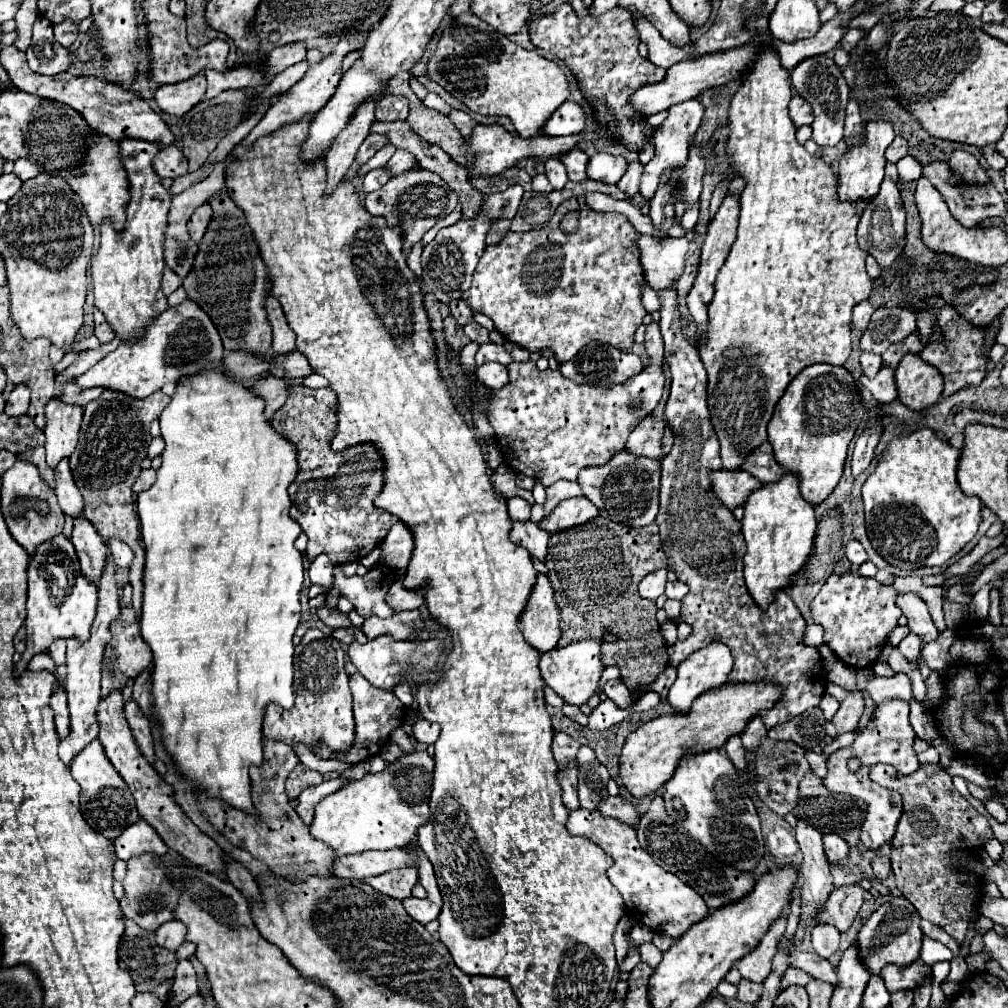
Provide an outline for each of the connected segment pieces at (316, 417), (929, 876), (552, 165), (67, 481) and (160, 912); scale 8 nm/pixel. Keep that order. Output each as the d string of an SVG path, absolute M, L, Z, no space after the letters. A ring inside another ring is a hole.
M290 385L290 397L286 399L286 405L278 409L270 421L274 431L284 435L290 443L296 445L298 453L298 475L288 487L290 493L290 517L300 523L302 531L308 535L308 547L306 557L312 561L320 553L326 553L334 565L342 565L346 561L360 561L366 557L374 547L378 547L390 527L398 523L396 515L390 515L388 511L382 511L374 507L374 499L382 493L384 483L384 459L382 453L372 443L362 443L358 447L348 447L346 451L332 451L330 441L336 431L336 395L330 389L310 389L304 385ZM336 477L336 483L310 483L310 479L330 479Z
M924 763L910 776L900 775L890 765L874 765L870 779L882 787L896 789L904 799L904 813L890 841L890 861L898 889L916 907L922 919L940 925L962 945L968 933L968 919L978 911L978 901L982 899L980 885L984 879L974 871L950 865L948 853L952 847L964 853L980 849L984 841L992 837L988 821L956 791L948 771L936 763Z
M548 159L544 163L546 167L546 177L552 183L554 189L562 189L568 183L568 175L566 175L566 167L562 165L560 159Z
M62 459L62 463L58 463L58 467L54 469L54 481L56 481L56 497L58 497L58 505L60 509L70 515L70 517L78 517L82 513L82 495L78 493L78 487L72 479L70 467L68 467L68 459Z
M144 853L138 857L132 857L128 861L128 875L122 881L126 895L120 899L120 907L126 919L132 919L136 925L144 927L146 931L156 931L162 923L174 919L172 911L178 903L178 891L170 887L166 879L164 867L158 867L158 861L170 861L168 857L158 857L154 853Z

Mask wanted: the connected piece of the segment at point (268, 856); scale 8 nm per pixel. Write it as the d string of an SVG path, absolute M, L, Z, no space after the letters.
M264 737L264 765L262 767L252 767L250 769L250 779L252 779L252 801L254 807L260 813L260 819L254 819L242 811L236 811L224 803L220 803L218 799L210 799L206 795L198 795L198 807L200 811L208 817L210 823L214 823L214 827L236 847L248 851L254 859L266 863L276 875L282 875L294 883L304 883L308 877L332 877L332 865L336 861L334 851L330 851L330 847L326 847L326 843L320 843L318 839L314 839L310 835L308 825L298 817L298 813L288 805L288 795L284 793L284 781L290 775L290 771L298 765L298 755L294 753L292 747L280 743L280 741L270 741Z

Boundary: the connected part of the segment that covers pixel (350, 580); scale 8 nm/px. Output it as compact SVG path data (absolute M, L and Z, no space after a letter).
M378 563L374 569L370 569L366 575L354 575L354 577L342 577L340 569L334 571L334 589L346 597L358 615L364 619L370 615L378 617L390 617L394 609L386 603L386 591L390 589L390 583L394 583L396 571L392 567L386 567L384 563Z

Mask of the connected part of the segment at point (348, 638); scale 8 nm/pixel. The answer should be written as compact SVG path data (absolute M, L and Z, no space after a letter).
M340 627L340 629L334 629L332 635L334 635L338 641L346 643L346 645L350 645L352 641L360 641L360 643L366 643L366 641L368 641L368 637L362 633L360 627Z

